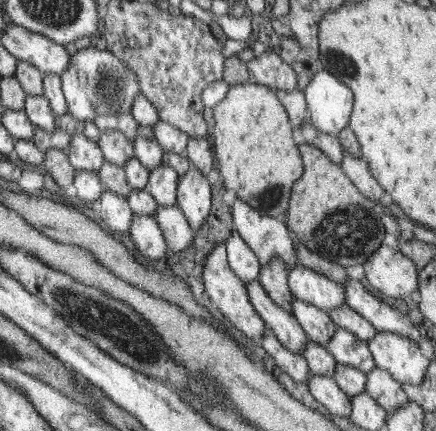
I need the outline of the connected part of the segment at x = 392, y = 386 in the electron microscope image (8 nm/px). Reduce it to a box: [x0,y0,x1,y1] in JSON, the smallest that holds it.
[366,365,409,412]

